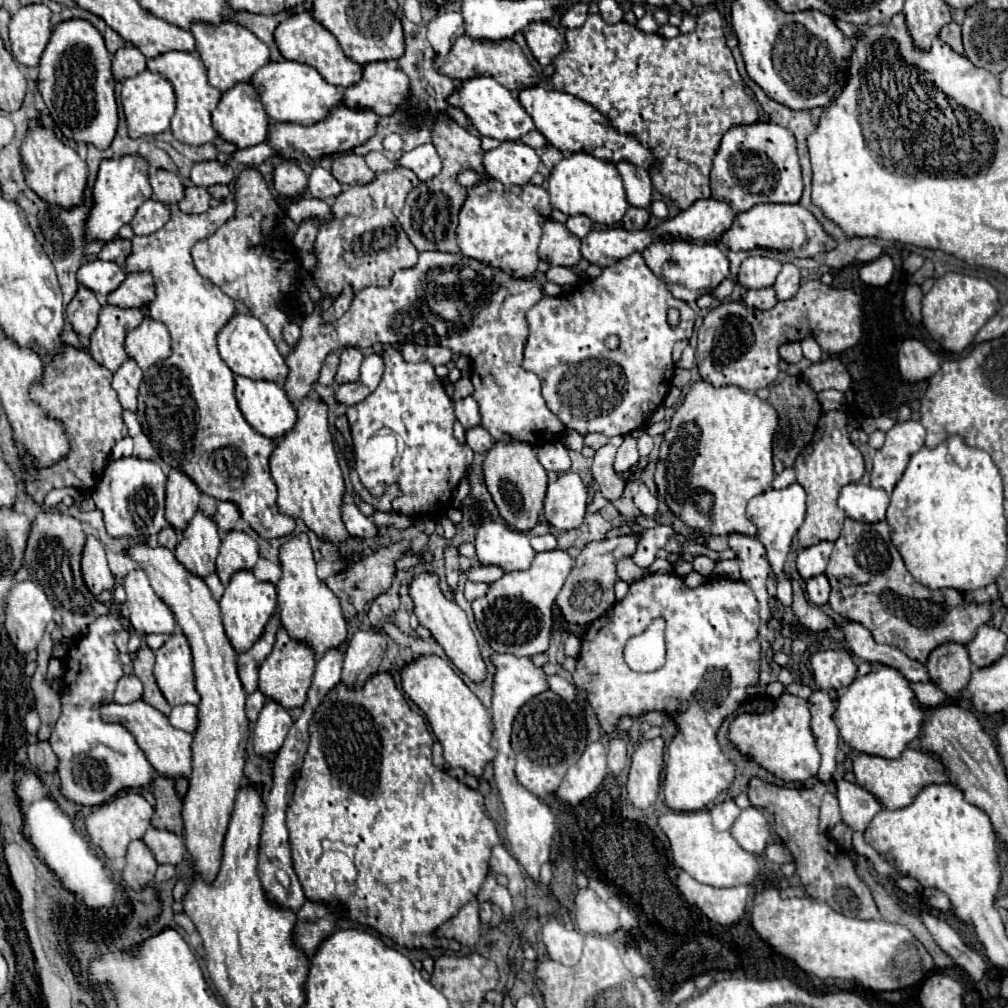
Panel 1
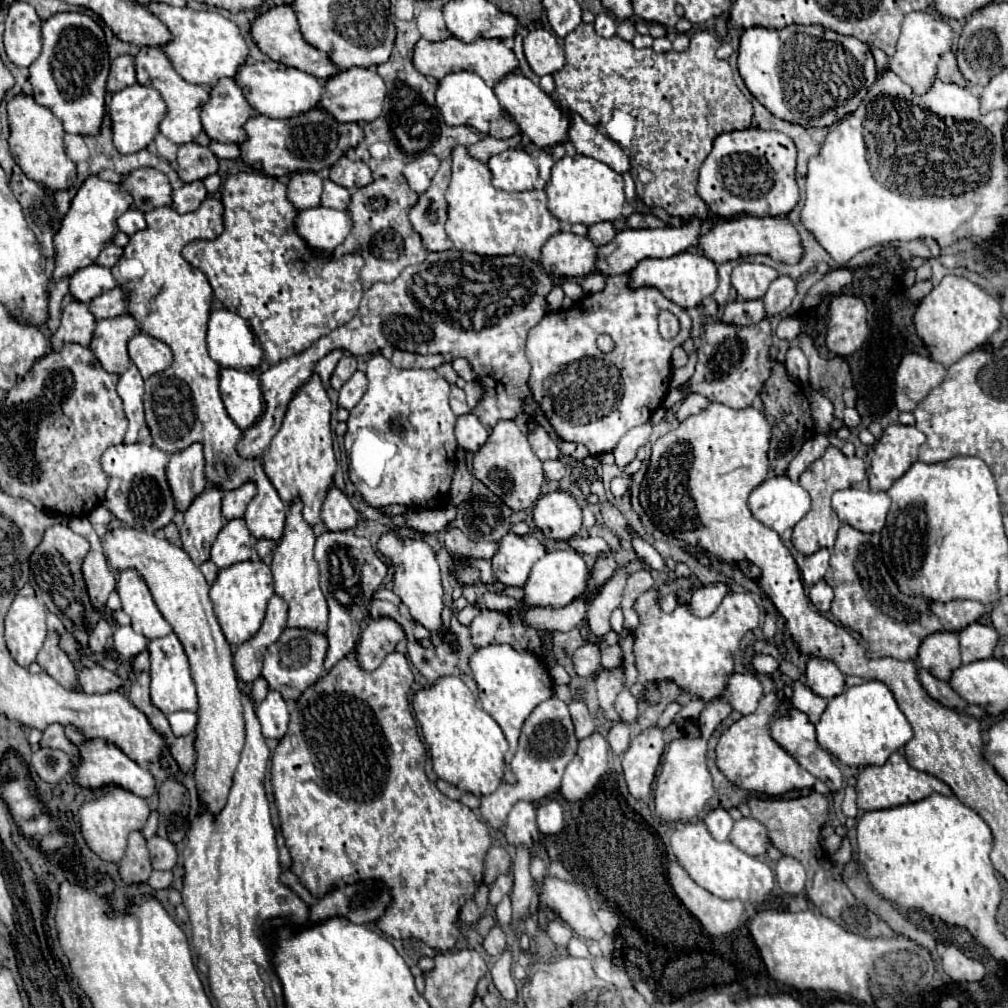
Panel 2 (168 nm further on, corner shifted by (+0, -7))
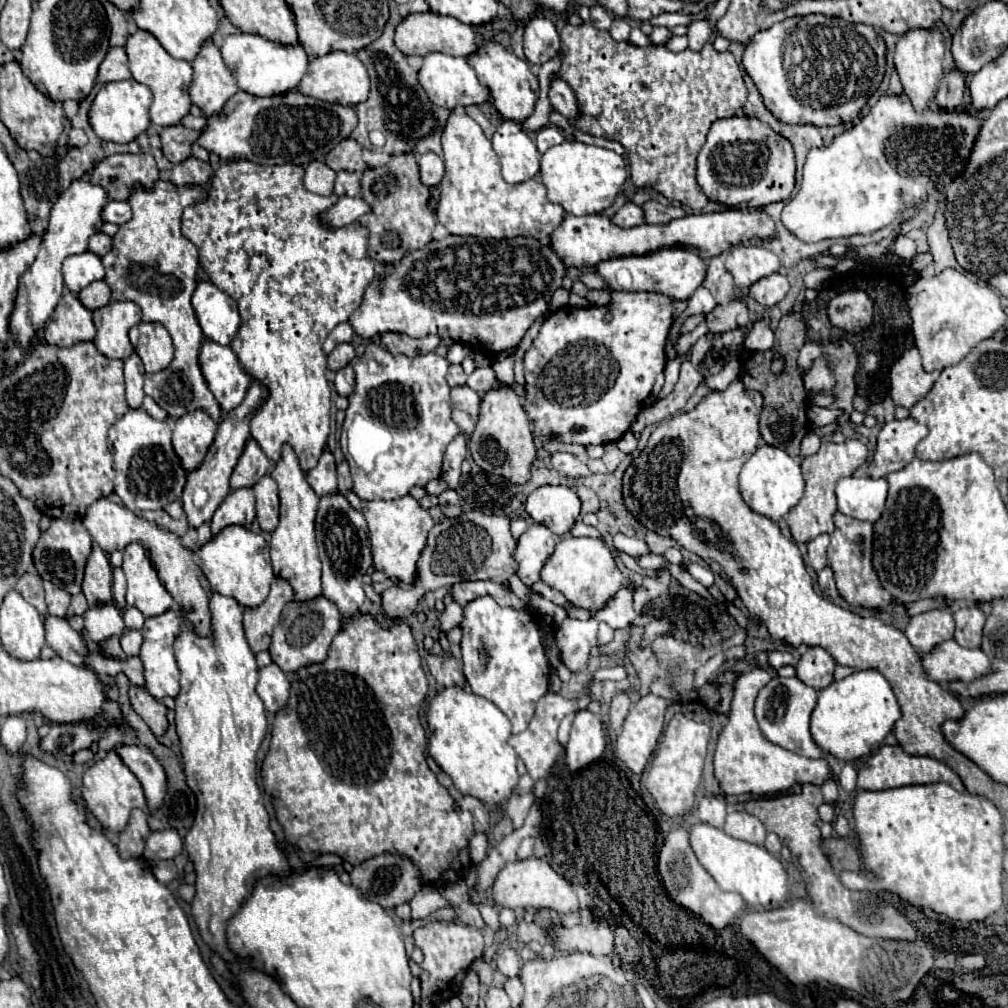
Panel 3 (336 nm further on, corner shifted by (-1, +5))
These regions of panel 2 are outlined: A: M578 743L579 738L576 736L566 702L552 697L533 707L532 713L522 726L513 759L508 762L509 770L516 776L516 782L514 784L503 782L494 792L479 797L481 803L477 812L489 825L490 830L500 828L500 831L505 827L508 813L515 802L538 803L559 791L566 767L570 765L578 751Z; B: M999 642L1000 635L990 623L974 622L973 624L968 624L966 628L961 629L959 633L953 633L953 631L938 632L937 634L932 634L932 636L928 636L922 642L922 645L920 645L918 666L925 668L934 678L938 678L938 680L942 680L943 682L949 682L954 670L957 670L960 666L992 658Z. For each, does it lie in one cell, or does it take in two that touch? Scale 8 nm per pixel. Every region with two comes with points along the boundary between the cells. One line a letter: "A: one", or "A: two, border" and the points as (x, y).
A: one
B: two, border (957, 633), (960, 660), (963, 664)

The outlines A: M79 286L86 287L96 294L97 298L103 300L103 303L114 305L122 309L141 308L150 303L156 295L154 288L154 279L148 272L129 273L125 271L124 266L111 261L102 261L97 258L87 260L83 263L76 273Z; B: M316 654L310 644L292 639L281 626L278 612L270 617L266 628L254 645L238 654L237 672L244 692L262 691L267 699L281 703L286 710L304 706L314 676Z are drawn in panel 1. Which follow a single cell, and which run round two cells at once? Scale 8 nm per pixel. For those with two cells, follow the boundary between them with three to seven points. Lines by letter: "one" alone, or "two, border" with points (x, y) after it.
A: two, border (127, 274), (117, 287), (103, 299)
B: two, border (280, 625), (275, 633), (271, 650), (259, 665), (258, 689)

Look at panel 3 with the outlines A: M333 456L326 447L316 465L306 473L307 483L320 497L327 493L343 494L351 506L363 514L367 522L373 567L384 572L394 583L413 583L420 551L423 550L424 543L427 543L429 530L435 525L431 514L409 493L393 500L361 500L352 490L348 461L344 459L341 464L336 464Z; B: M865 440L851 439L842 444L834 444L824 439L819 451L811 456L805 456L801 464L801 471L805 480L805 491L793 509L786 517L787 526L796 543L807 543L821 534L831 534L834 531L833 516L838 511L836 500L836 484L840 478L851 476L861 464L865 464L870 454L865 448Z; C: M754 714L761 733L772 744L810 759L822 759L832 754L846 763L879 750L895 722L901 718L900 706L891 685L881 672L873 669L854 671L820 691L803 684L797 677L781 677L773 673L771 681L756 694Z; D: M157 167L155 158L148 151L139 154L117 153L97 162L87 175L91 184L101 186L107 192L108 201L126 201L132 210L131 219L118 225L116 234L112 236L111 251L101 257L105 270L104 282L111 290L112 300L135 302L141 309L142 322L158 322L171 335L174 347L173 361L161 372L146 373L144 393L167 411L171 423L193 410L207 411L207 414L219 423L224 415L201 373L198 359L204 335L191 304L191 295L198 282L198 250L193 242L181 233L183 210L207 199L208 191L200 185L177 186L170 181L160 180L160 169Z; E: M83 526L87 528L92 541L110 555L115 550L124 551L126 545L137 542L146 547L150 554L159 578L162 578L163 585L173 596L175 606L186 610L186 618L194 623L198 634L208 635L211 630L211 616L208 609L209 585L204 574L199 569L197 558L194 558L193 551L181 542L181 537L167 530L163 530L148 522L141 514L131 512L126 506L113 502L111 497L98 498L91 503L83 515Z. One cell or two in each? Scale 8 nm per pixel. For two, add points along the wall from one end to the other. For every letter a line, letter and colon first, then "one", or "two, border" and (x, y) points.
A: two, border (336, 464), (336, 489), (338, 491)
B: one
C: two, border (818, 691), (817, 702), (810, 714), (809, 731), (812, 740), (826, 754)
D: two, border (159, 180), (150, 187), (136, 183), (130, 189), (130, 194), (126, 201)
E: one

